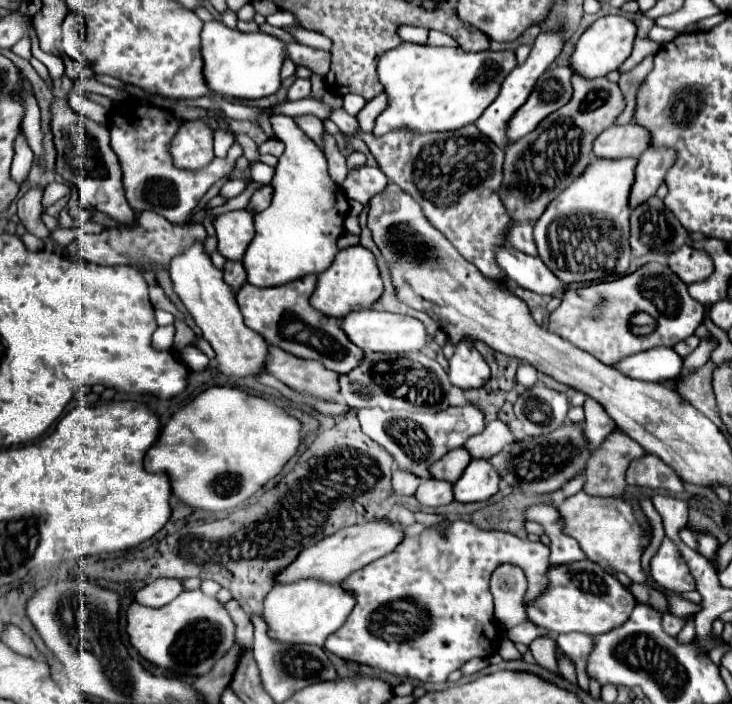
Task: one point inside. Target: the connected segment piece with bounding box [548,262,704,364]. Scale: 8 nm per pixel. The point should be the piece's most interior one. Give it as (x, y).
(652, 307)

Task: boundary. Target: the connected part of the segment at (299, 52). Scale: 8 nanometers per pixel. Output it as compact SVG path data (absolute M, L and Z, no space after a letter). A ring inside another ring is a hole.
M288 44L286 46L288 56L296 66L306 66L312 72L326 76L330 70L331 56L328 52L320 49L304 46L304 44Z

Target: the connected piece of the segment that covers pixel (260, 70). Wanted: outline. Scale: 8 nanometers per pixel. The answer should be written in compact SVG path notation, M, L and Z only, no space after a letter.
M206 22L202 30L202 60L202 74L210 92L234 100L256 100L270 96L280 88L284 44L264 32L244 34L226 28L222 22Z

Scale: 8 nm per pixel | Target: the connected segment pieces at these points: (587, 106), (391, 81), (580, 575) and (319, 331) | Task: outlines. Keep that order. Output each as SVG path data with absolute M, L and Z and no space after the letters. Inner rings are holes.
M572 76L574 94L566 106L552 112L536 130L516 140L506 148L504 158L504 186L500 186L500 198L504 198L504 208L516 222L536 222L548 204L568 188L594 160L592 142L600 132L612 126L614 118L624 108L624 98L618 84L606 78L586 80Z
M400 42L382 54L377 73L388 106L376 118L374 132L388 134L392 130L408 130L412 134L430 134L458 130L476 122L494 102L502 80L516 66L514 52L464 52L462 48L436 48L428 44Z
M590 560L572 564L560 564L548 568L548 590L540 598L526 606L526 614L536 626L544 626L552 634L582 632L590 636L606 634L608 630L622 626L636 606L634 596L612 574Z
M310 274L274 288L256 288L252 284L244 284L238 292L240 312L244 316L244 324L262 334L270 346L282 348L284 352L290 352L298 358L318 360L326 368L346 374L358 366L358 362L364 358L364 350L348 342L348 336L344 336L344 330L340 330L340 322L336 318L324 316L310 306L308 298L316 288L316 278L316 274Z

